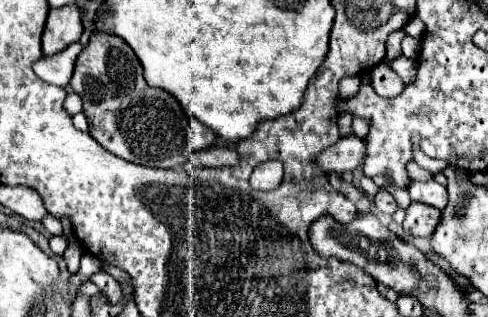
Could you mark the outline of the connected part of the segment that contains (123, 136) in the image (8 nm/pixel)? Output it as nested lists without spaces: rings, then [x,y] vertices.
[[[94,32],[90,36],[90,44],[82,50],[76,60],[74,76],[70,86],[76,94],[80,94],[84,102],[84,114],[90,124],[90,134],[112,154],[152,168],[178,168],[186,158],[186,144],[188,144],[188,122],[190,116],[184,112],[180,102],[160,88],[150,88],[142,76],[142,64],[132,52],[132,48],[120,40],[118,36]]]

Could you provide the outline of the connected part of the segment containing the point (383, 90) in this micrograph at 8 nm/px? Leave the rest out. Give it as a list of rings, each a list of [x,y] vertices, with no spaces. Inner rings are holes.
[[[386,62],[376,64],[376,68],[372,68],[372,72],[370,72],[370,78],[372,78],[370,84],[376,90],[376,94],[386,96],[386,98],[400,94],[404,88],[402,78]]]

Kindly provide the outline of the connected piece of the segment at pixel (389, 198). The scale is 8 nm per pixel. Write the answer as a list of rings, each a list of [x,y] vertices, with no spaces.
[[[380,188],[380,192],[376,194],[376,198],[374,198],[374,206],[376,206],[380,212],[384,212],[384,214],[394,214],[394,212],[398,210],[394,196],[392,196],[390,192],[386,192],[384,188]]]

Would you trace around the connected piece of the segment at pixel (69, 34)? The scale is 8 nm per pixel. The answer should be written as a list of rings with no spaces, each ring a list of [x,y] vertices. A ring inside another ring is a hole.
[[[66,4],[62,8],[52,8],[48,14],[48,26],[42,34],[42,52],[54,56],[78,42],[82,36],[80,10],[76,4]]]

